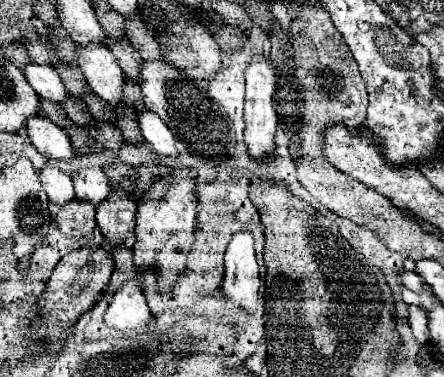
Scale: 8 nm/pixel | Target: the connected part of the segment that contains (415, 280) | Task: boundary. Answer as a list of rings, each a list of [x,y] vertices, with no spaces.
[[[400,268],[398,270],[398,274],[400,274],[400,278],[402,278],[402,282],[404,282],[404,286],[406,288],[410,288],[410,290],[422,290],[422,280],[420,280],[420,276],[416,274],[416,272],[406,272],[404,268]]]

